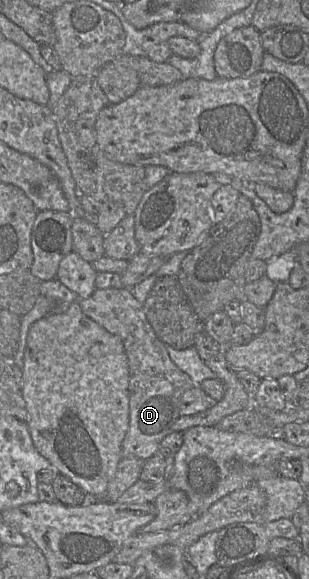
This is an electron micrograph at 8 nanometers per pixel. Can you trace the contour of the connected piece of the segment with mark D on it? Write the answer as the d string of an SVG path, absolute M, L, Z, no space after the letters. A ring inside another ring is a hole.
M126 288L95 289L87 299L79 300L82 312L123 341L129 366L129 429L122 443L122 456L147 460L158 454L162 440L180 417L182 395L196 384L170 359L167 345L155 334L147 320L143 304Z

